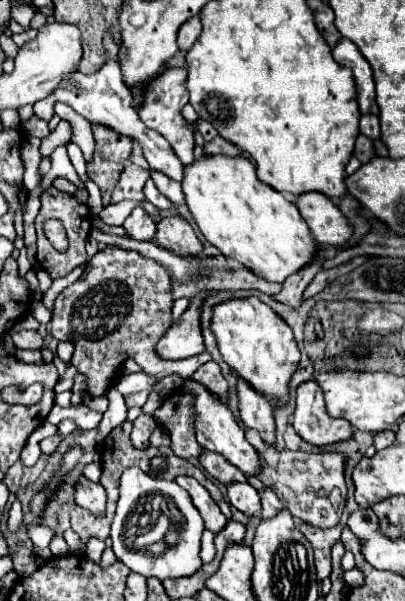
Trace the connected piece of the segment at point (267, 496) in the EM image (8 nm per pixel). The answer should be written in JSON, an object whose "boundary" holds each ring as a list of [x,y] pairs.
{"boundary":[[[264,487],[264,489],[258,489],[258,493],[260,493],[260,499],[262,499],[262,519],[270,519],[280,509],[284,509],[282,501],[276,497],[276,493],[272,489]]]}

